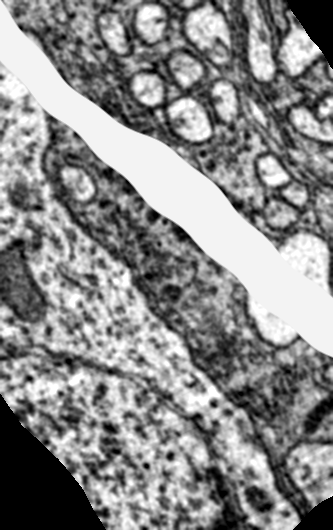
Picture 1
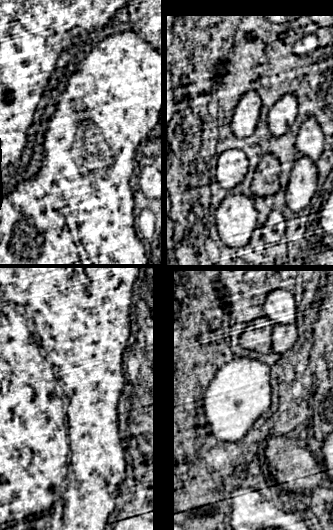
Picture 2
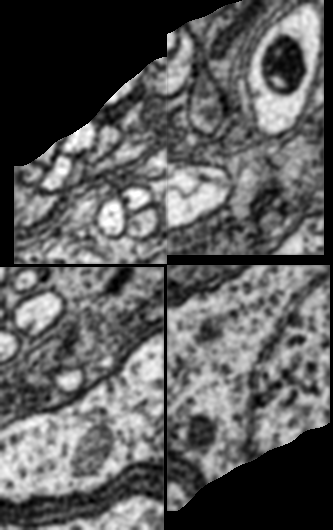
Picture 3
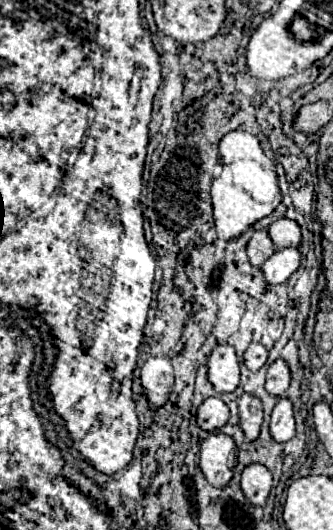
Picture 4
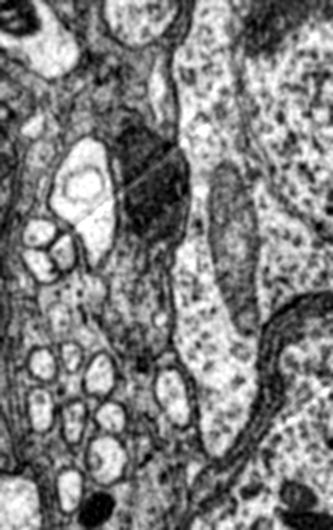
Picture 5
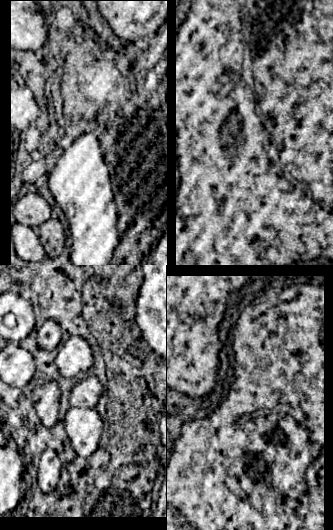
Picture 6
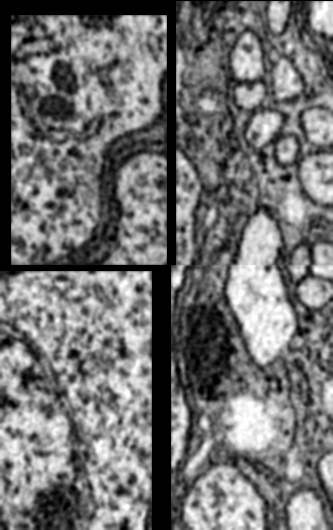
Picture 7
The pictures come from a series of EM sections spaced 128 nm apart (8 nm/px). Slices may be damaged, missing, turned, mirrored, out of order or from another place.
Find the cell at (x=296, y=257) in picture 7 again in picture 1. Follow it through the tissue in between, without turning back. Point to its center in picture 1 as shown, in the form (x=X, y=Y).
(x=279, y=214)

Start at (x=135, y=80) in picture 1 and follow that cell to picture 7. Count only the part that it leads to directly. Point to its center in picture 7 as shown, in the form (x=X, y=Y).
(x=247, y=95)

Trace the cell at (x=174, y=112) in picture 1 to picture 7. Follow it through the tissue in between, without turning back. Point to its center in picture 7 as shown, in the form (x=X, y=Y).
(x=263, y=127)

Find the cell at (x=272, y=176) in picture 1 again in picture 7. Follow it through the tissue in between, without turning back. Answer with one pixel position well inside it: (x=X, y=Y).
(x=327, y=260)

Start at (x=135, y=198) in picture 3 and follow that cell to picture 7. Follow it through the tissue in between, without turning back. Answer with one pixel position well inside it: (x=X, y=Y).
(x=315, y=293)

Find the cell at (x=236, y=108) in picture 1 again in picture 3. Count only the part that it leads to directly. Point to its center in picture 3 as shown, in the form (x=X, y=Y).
(x=28, y=278)

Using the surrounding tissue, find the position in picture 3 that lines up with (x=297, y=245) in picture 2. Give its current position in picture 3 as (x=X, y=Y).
(x=45, y=250)

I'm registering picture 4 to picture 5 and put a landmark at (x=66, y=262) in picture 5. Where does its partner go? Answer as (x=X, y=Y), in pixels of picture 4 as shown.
(x=266, y=263)

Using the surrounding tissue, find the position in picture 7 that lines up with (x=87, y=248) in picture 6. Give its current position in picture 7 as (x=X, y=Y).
(x=258, y=259)

